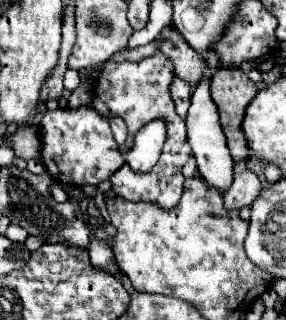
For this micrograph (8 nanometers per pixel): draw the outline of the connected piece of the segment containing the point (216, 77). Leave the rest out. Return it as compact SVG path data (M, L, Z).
M215 69L211 77L211 97L219 107L221 127L235 161L245 161L249 157L241 121L243 109L249 105L255 93L257 85L241 69Z

